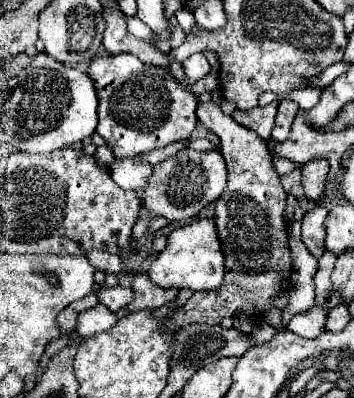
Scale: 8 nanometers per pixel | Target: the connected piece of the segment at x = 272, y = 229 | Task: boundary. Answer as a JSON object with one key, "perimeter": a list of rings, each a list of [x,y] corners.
{"perimeter":[[[200,101],[198,103],[198,121],[208,131],[218,135],[220,153],[222,153],[226,167],[228,167],[228,185],[226,185],[224,193],[220,195],[220,199],[216,201],[216,217],[214,217],[216,229],[218,229],[218,239],[220,239],[222,253],[224,253],[226,275],[224,275],[224,283],[220,289],[208,291],[208,293],[194,293],[186,301],[184,307],[180,307],[174,313],[170,313],[168,317],[164,317],[160,323],[162,333],[178,331],[180,327],[190,325],[190,323],[220,325],[220,321],[224,317],[234,317],[236,313],[246,313],[252,319],[260,319],[276,307],[272,301],[276,297],[280,297],[282,293],[286,293],[290,287],[288,281],[292,275],[292,257],[290,257],[290,249],[288,249],[288,231],[286,231],[288,227],[286,227],[286,221],[282,217],[284,205],[286,205],[286,191],[284,191],[280,177],[272,165],[272,155],[268,151],[268,143],[264,139],[260,139],[256,133],[242,127],[240,123],[236,123],[230,115],[222,113],[220,105],[214,101],[206,101],[206,103]]]}

